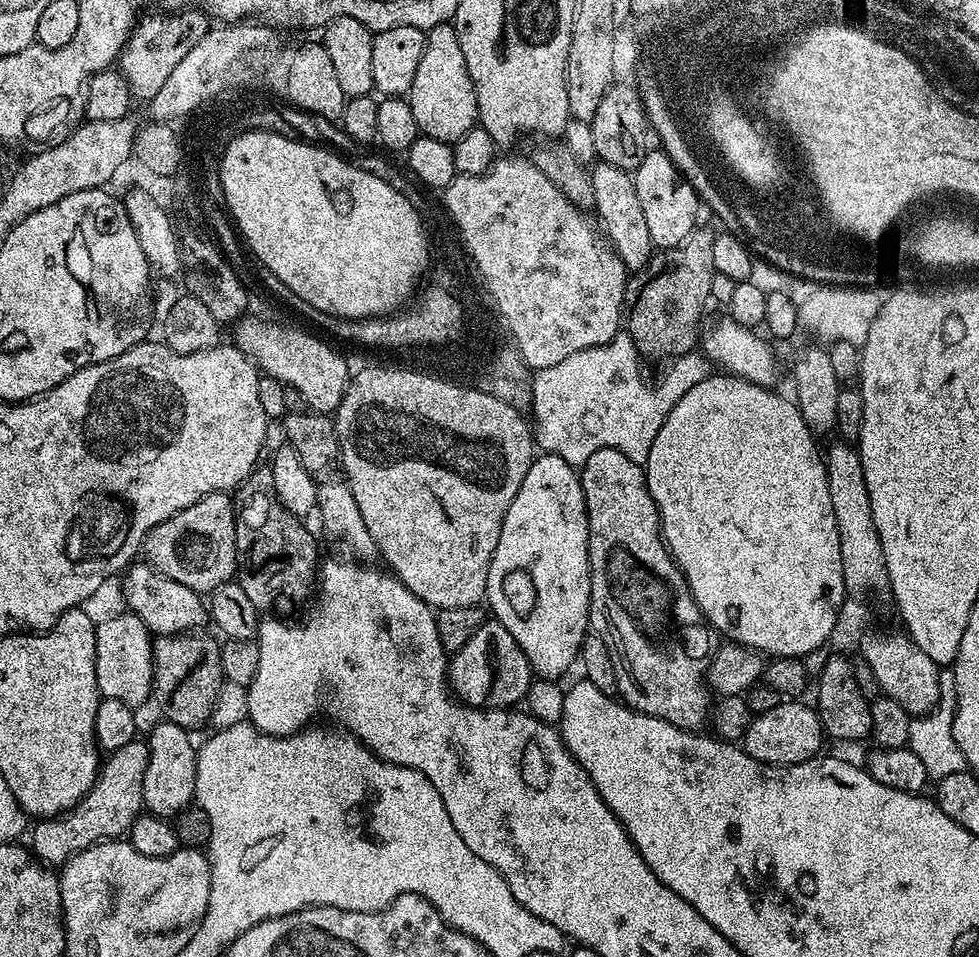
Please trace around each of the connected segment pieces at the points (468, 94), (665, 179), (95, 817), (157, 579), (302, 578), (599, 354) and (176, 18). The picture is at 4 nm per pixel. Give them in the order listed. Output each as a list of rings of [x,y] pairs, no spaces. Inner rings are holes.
[[[451,23],[427,29],[422,62],[418,62],[418,70],[406,99],[410,110],[414,110],[414,122],[418,122],[421,133],[438,138],[438,142],[456,144],[462,134],[477,127],[480,111],[474,82],[466,70],[466,58],[462,58],[462,46]]]
[[[649,151],[648,157],[636,167],[634,179],[638,190],[638,203],[642,206],[642,215],[650,229],[650,238],[657,249],[678,246],[691,232],[696,231],[696,215],[702,212],[700,198],[664,151]]]
[[[137,738],[126,742],[126,746],[120,746],[114,750],[101,763],[100,771],[96,774],[96,781],[92,783],[92,788],[74,805],[72,811],[67,814],[44,818],[39,821],[36,829],[33,827],[32,844],[30,851],[37,860],[48,866],[63,866],[68,859],[76,856],[82,850],[90,846],[99,844],[102,840],[115,840],[123,837],[136,821],[137,816],[141,815],[144,808],[144,775],[148,765],[148,746],[143,739]]]
[[[133,562],[123,573],[124,600],[127,611],[138,617],[147,626],[148,631],[156,636],[179,636],[192,634],[210,617],[201,593],[190,590],[190,586],[182,586],[182,582],[174,582],[170,578],[160,575],[151,564],[147,562]]]
[[[257,467],[240,485],[238,492],[241,496],[240,500],[238,496],[235,583],[246,590],[246,598],[250,598],[258,610],[271,606],[272,588],[280,588],[282,599],[302,603],[308,595],[313,595],[318,565],[322,560],[311,530],[304,525],[306,523],[301,517],[280,504],[275,495],[271,467]],[[251,508],[256,508],[256,512],[251,512]]]
[[[621,334],[615,336],[608,344],[603,344],[597,348],[587,348],[586,350],[578,350],[578,354],[570,354],[570,358],[562,358],[562,362],[558,362],[558,366],[550,366],[549,368],[541,368],[533,375],[533,402],[530,409],[531,415],[536,415],[536,424],[534,420],[534,436],[545,453],[562,458],[573,466],[583,466],[586,458],[590,458],[590,454],[594,454],[594,450],[599,448],[613,448],[622,454],[626,454],[626,458],[630,458],[630,462],[641,466],[647,465],[648,455],[650,454],[650,446],[654,446],[654,438],[658,438],[658,430],[662,430],[662,422],[666,422],[666,418],[670,414],[670,410],[674,410],[676,403],[682,398],[682,394],[686,394],[686,390],[690,390],[694,386],[698,386],[698,382],[702,382],[710,374],[710,361],[707,356],[699,351],[693,350],[685,356],[675,357],[671,361],[672,364],[664,372],[664,377],[657,382],[653,388],[648,388],[648,380],[640,373],[640,363],[642,357],[640,351],[636,348],[636,344],[632,341],[631,336]]]
[[[203,11],[200,12],[176,12],[173,16],[156,12],[153,16],[144,14],[139,17],[132,37],[125,44],[118,61],[119,71],[128,79],[130,90],[137,101],[152,100],[165,85],[166,78],[173,73],[174,66],[209,32],[209,17]]]

